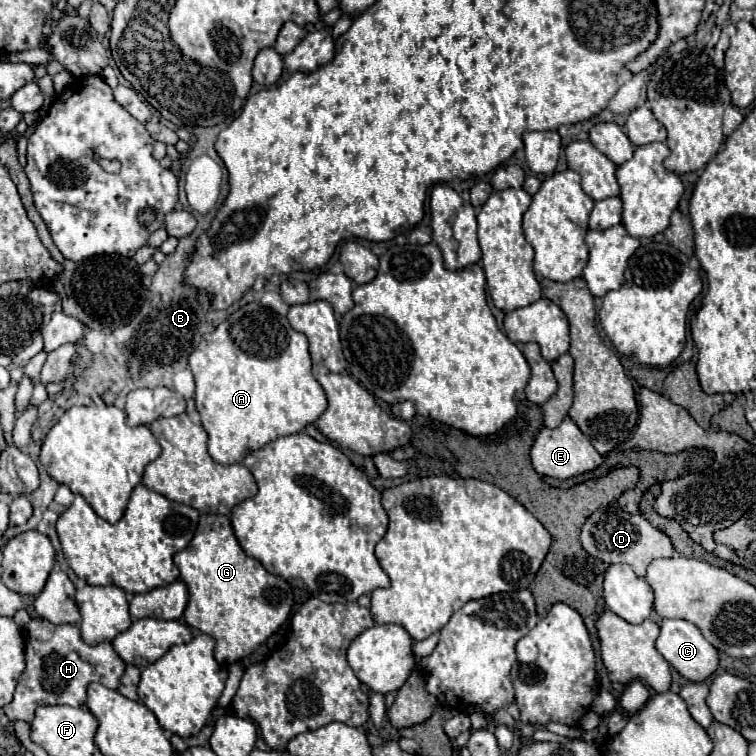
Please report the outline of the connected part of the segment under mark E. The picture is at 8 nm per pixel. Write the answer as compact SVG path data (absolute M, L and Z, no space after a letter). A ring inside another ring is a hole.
M565 417L563 423L555 429L543 427L531 447L531 463L539 475L549 475L555 479L569 479L573 475L581 475L585 471L593 471L603 463L603 457L595 451L591 441L579 431L579 427Z

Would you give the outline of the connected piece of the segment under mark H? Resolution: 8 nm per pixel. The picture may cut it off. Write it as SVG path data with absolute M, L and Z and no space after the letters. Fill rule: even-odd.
M33 619L27 627L25 627L27 635L27 645L25 645L25 661L27 667L21 673L19 681L17 681L17 689L13 695L13 701L9 705L3 707L5 715L11 721L31 721L35 709L39 705L71 705L71 707L79 707L85 703L87 699L87 685L91 681L99 681L109 689L117 689L125 663L123 659L115 653L113 645L109 641L97 643L97 645L87 645L81 639L79 627L77 625L53 625L45 619ZM35 629L51 629L51 639L49 641L37 641L33 631Z

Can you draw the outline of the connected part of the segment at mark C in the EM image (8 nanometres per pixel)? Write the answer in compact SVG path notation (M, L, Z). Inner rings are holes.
M663 619L661 633L657 637L655 647L667 659L667 663L679 675L683 675L689 681L705 681L719 667L719 653L717 653L717 649L701 635L697 625L693 625L691 621L685 621L685 619Z

